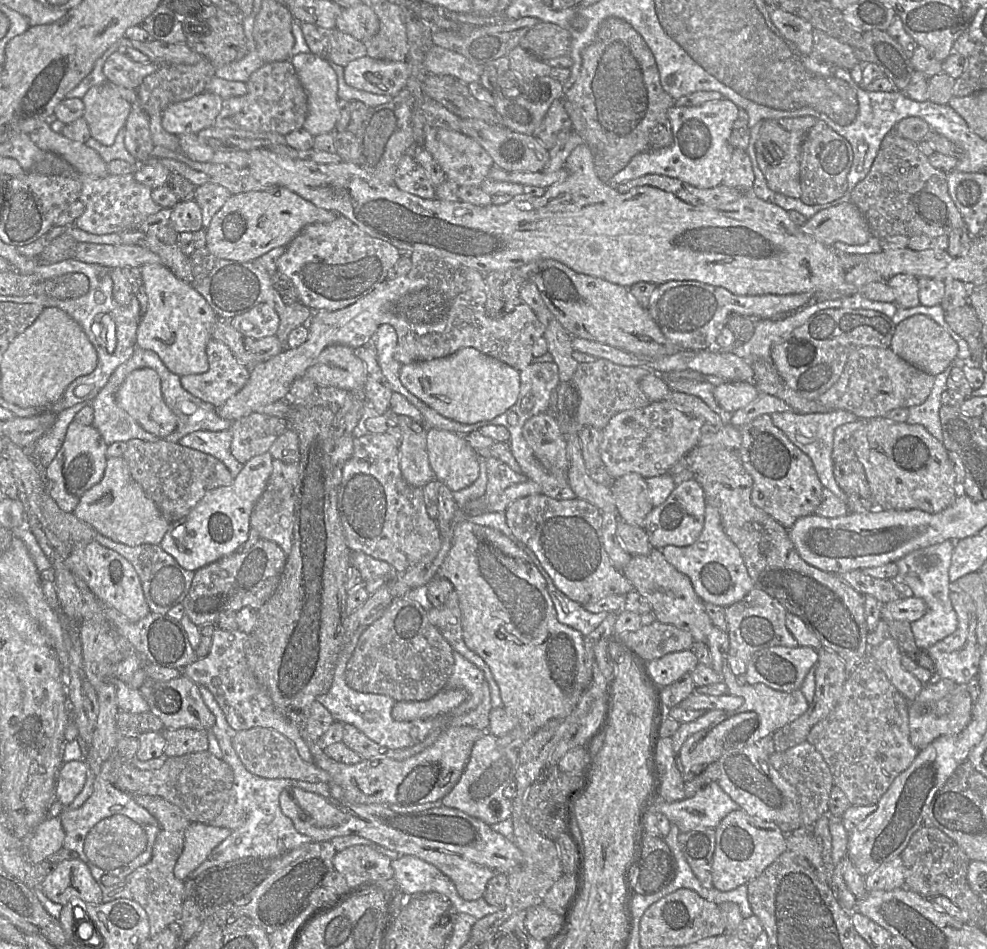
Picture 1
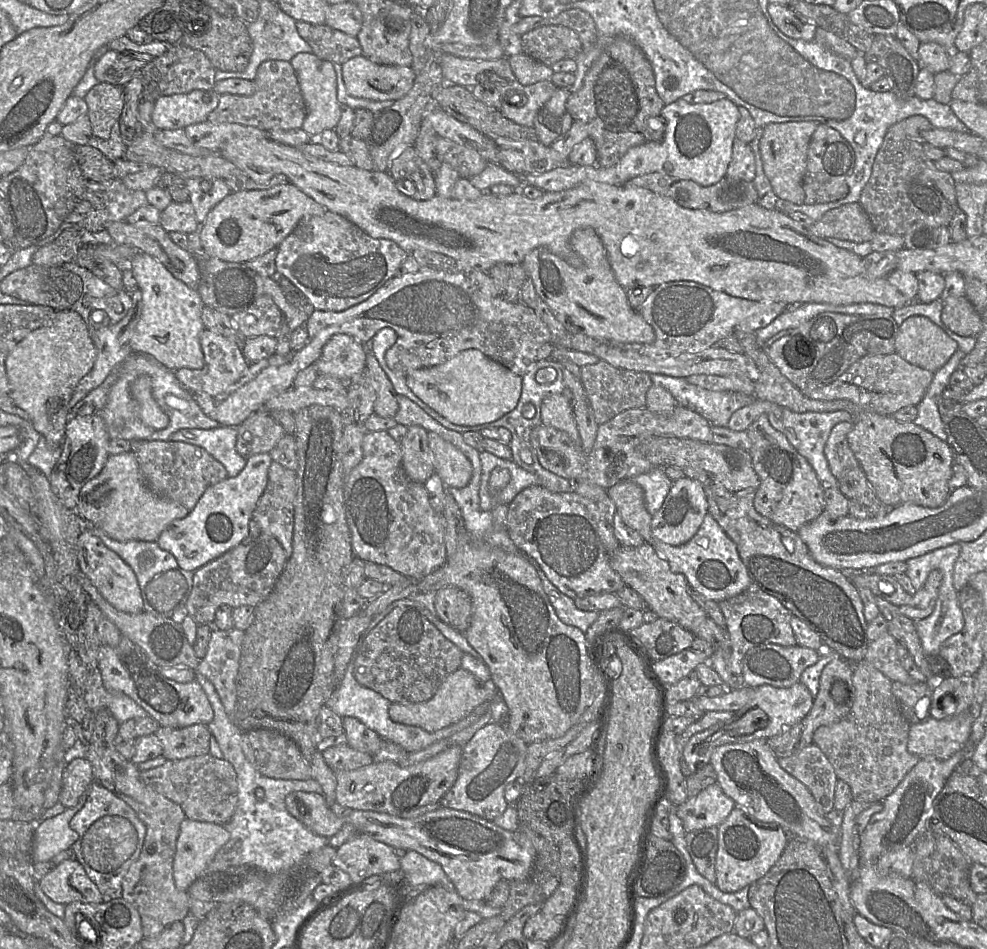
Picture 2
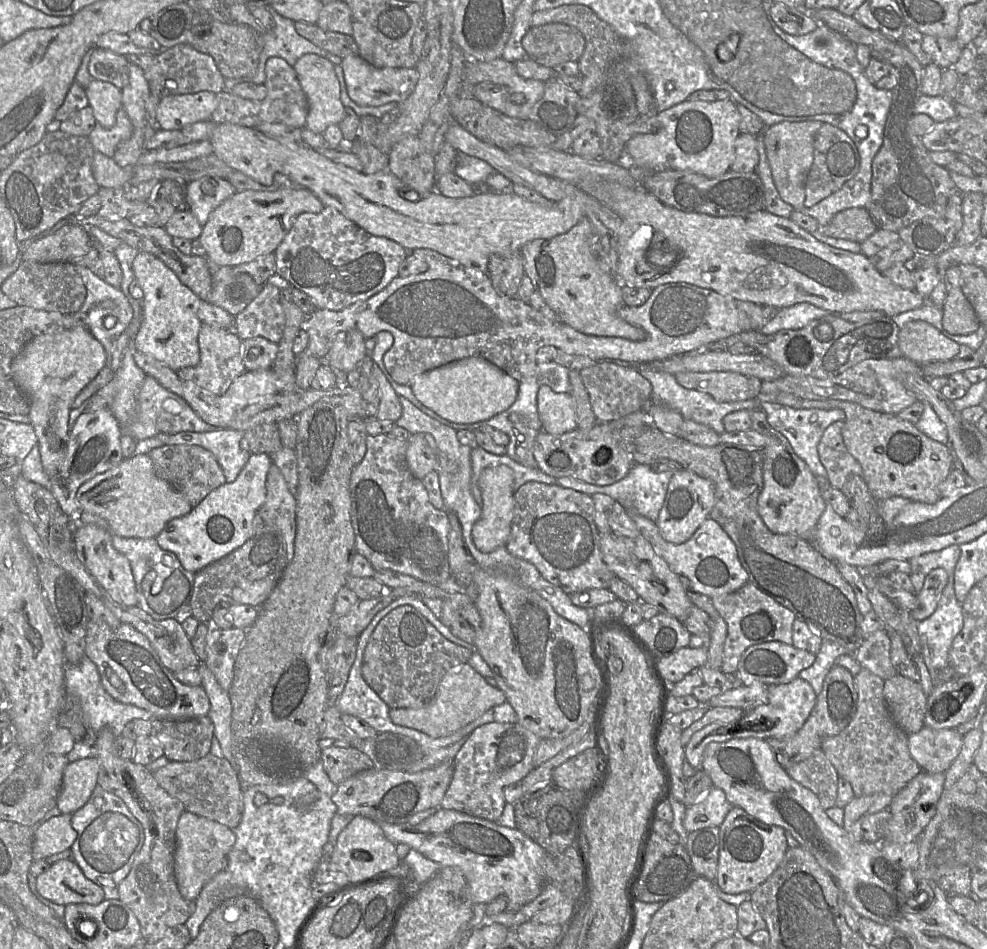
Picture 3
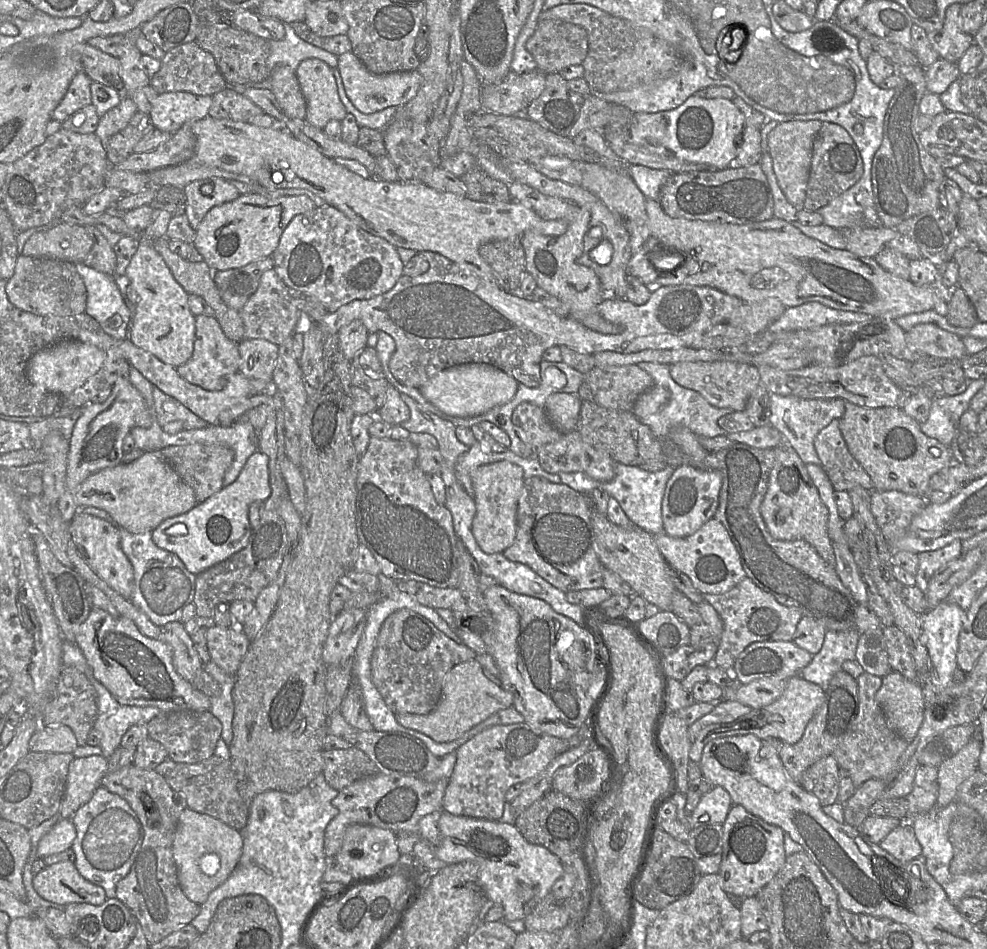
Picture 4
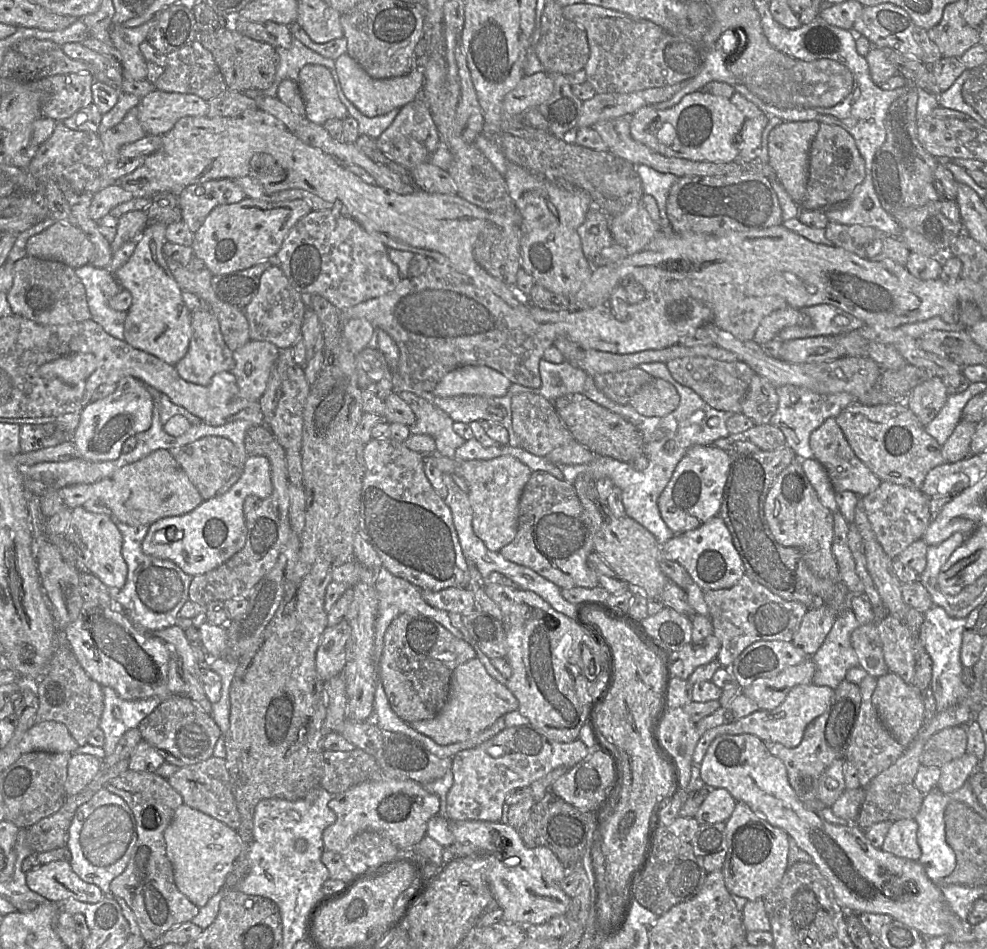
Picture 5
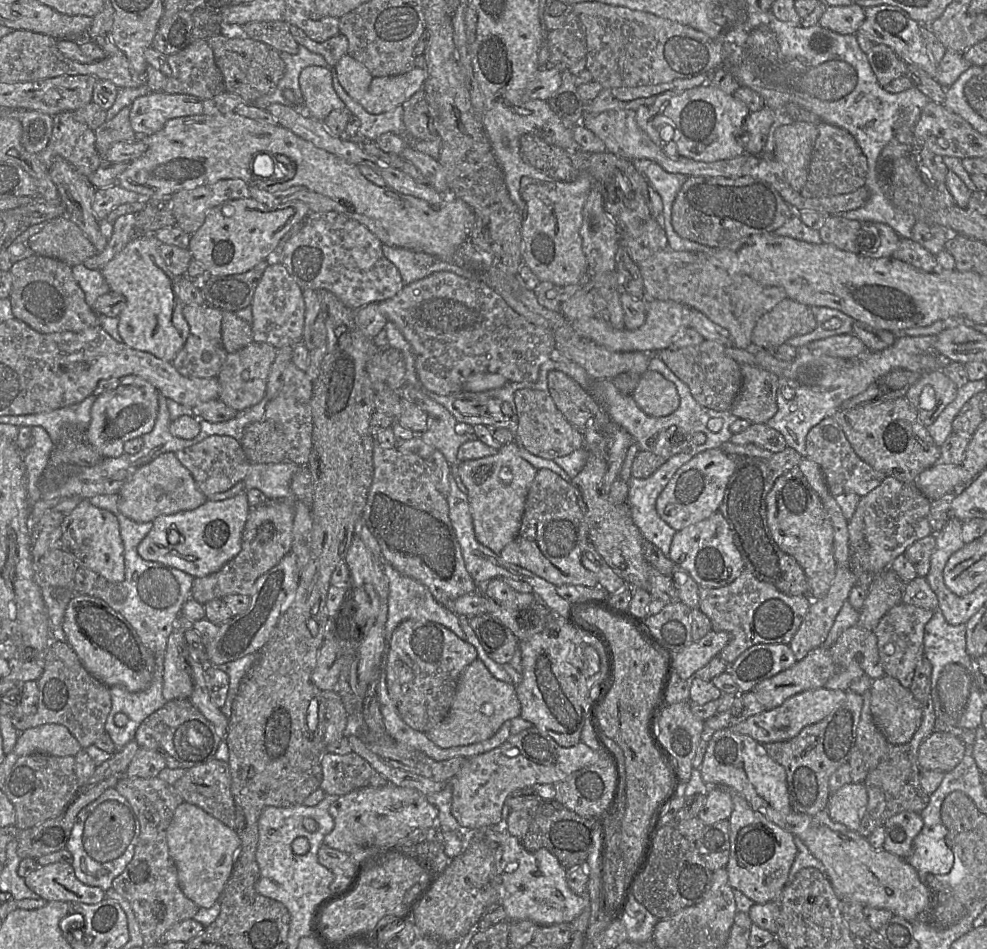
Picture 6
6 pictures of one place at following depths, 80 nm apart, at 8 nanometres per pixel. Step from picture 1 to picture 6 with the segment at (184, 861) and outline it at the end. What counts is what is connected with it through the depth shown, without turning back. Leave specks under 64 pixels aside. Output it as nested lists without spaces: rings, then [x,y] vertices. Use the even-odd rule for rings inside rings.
[[[183,801],[176,808],[168,827],[167,843],[184,895],[199,908],[211,908],[222,895],[240,849],[236,830],[198,806]]]

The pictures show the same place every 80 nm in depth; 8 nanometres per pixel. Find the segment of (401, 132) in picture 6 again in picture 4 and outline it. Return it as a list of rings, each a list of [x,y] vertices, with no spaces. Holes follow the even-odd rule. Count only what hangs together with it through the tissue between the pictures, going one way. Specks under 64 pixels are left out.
[[[334,68],[332,70],[336,79],[340,100],[345,106],[347,112],[351,113],[355,117],[359,127],[368,127],[383,131],[395,118],[398,107],[390,106],[372,114],[364,114],[360,112],[347,97],[338,68]]]

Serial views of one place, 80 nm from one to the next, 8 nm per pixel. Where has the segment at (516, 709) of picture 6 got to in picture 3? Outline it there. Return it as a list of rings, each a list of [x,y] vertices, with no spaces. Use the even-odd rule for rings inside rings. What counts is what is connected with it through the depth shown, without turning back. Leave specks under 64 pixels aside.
[[[469,663],[458,665],[441,679],[434,697],[421,708],[390,708],[391,721],[400,726],[412,728],[432,738],[448,736],[473,722],[486,711],[506,702],[502,690],[488,684]]]

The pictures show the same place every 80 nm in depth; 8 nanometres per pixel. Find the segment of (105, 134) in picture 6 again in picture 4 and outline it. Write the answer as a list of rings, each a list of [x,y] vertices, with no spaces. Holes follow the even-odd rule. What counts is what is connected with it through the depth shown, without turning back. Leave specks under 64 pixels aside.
[[[136,111],[128,125],[114,134],[106,144],[108,161],[112,165],[124,161],[134,153],[136,144],[148,133],[156,129],[149,114]]]

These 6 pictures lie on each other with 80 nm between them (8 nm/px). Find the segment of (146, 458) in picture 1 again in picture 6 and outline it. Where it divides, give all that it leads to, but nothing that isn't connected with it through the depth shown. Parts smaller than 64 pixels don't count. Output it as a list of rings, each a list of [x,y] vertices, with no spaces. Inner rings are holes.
[[[211,435],[202,441],[175,452],[177,459],[191,473],[200,491],[209,497],[213,494],[225,492],[239,481],[243,481],[250,470],[240,442],[227,435]]]

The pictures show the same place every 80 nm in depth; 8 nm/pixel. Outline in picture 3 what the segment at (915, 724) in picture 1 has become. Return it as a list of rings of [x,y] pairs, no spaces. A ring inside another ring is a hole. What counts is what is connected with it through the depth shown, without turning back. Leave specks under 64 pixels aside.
[[[923,726],[917,733],[908,735],[909,751],[913,759],[929,773],[945,772],[959,755],[964,737],[957,729],[933,729]]]

